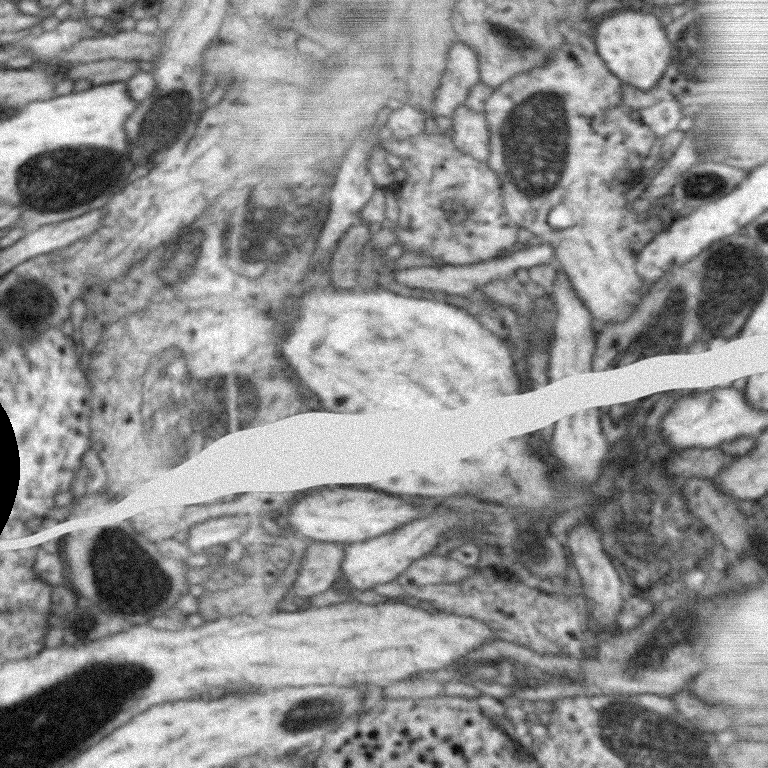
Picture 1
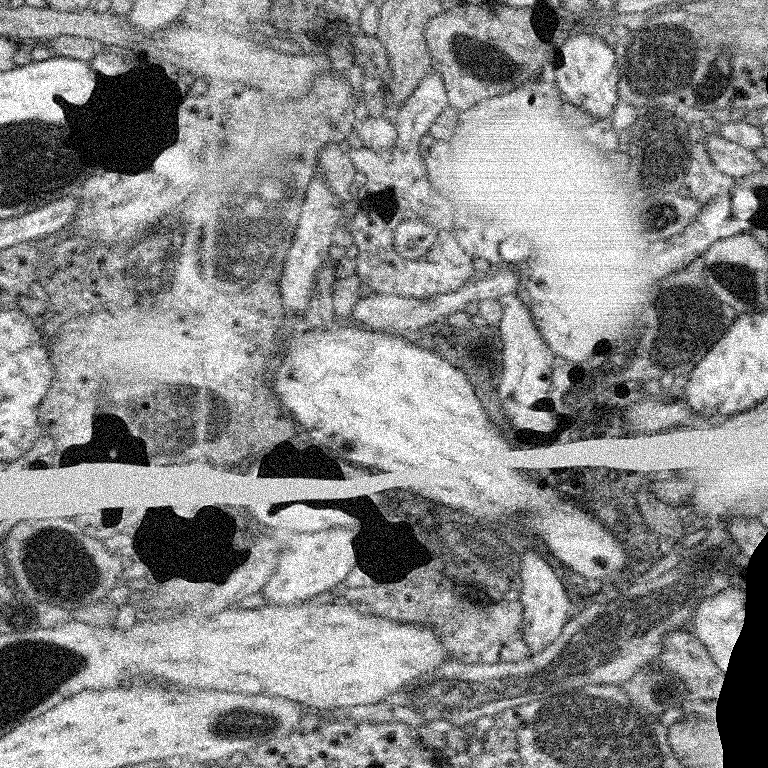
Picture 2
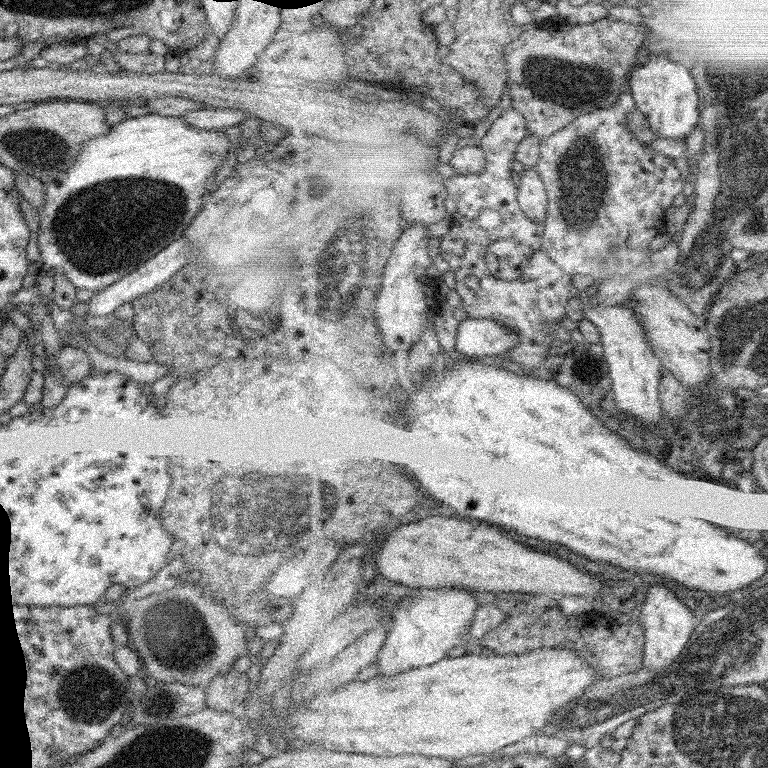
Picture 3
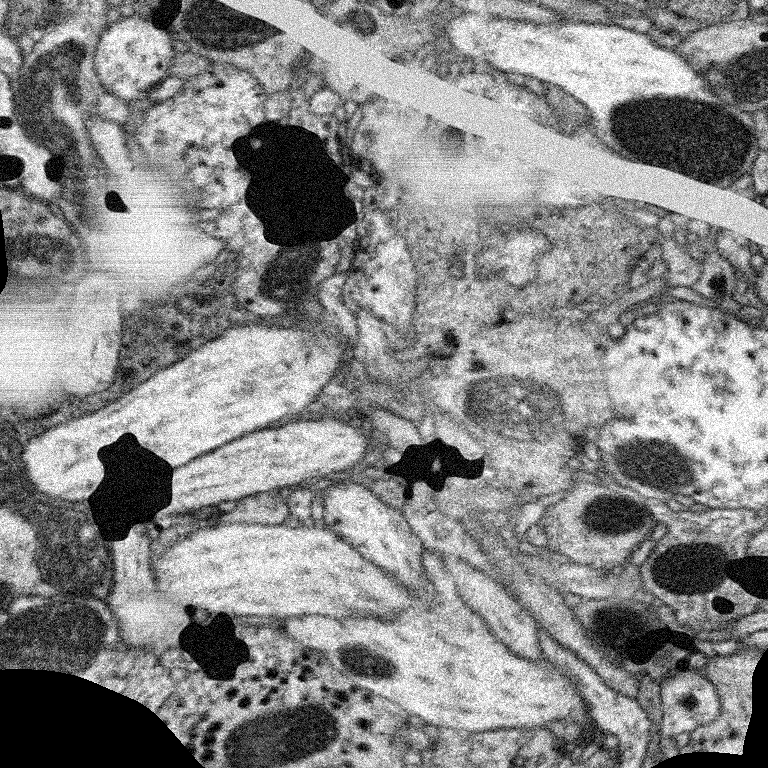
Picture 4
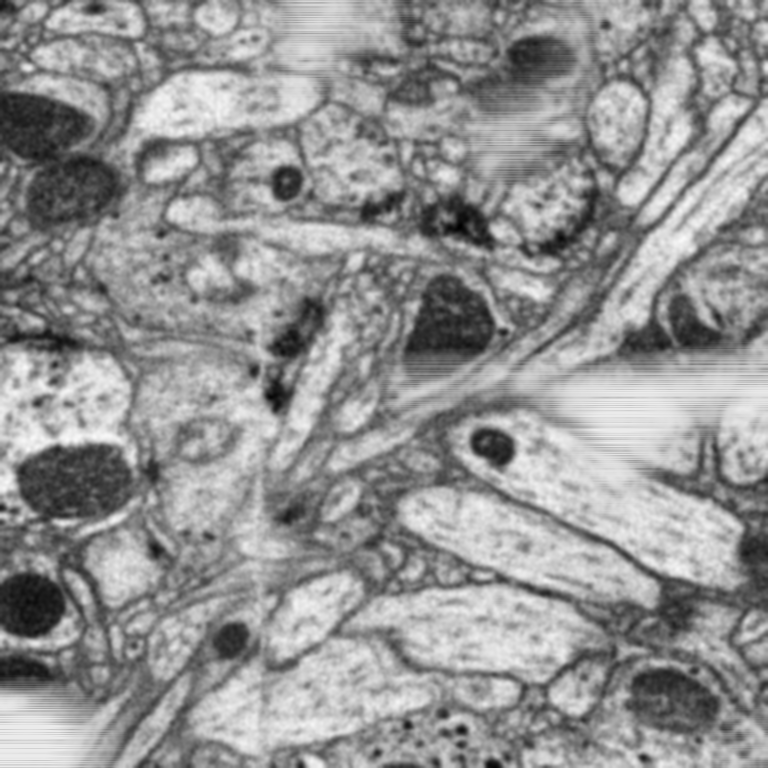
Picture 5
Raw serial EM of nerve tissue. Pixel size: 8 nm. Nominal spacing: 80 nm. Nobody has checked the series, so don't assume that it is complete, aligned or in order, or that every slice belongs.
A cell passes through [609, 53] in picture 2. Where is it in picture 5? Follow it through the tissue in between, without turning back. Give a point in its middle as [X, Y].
[617, 119]

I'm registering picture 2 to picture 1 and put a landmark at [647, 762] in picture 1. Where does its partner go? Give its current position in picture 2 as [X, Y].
[582, 752]

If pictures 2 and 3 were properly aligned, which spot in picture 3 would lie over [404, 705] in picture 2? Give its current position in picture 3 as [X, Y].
[539, 738]

